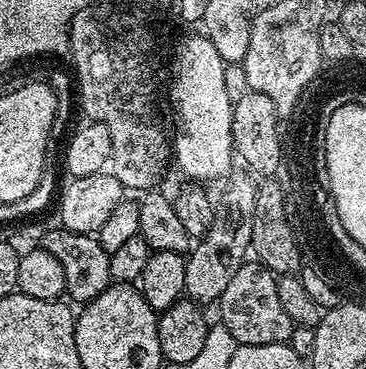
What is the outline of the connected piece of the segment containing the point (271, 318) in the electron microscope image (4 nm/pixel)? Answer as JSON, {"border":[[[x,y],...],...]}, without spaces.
{"border":[[[242,262],[239,270],[235,270],[235,278],[223,290],[219,301],[221,307],[220,323],[235,338],[238,344],[263,346],[264,344],[283,344],[293,333],[291,318],[283,311],[279,302],[277,276],[270,268],[264,268],[260,262]]]}

